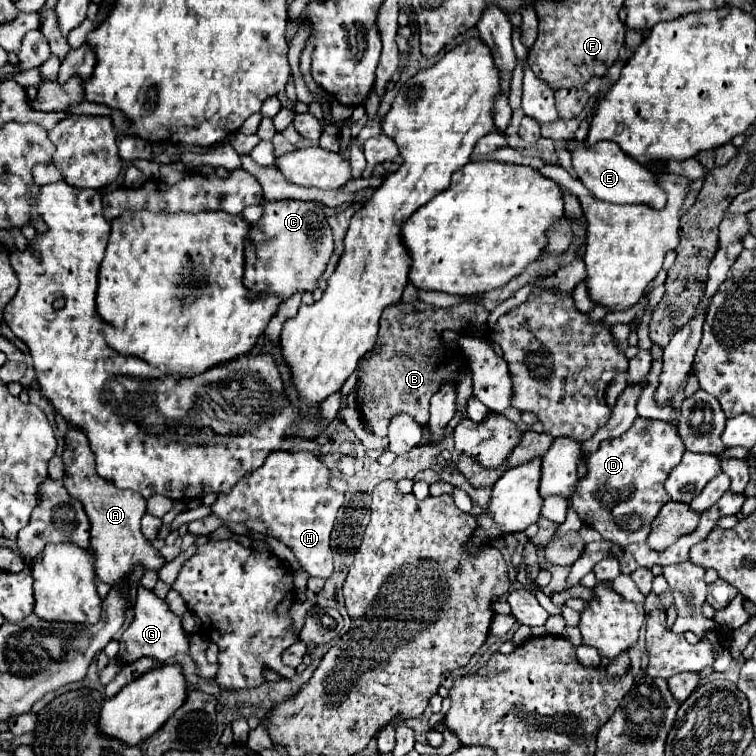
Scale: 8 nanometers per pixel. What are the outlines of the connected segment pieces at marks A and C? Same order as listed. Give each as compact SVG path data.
M68 425L66 447L62 453L64 461L64 485L72 497L76 497L90 519L90 547L96 553L96 575L100 581L110 585L122 581L134 565L144 565L144 569L160 569L164 559L160 551L154 549L140 531L140 519L146 513L146 499L134 491L122 491L112 481L98 477L94 467L94 453L86 441L82 429Z
M294 199L264 205L262 219L252 225L246 239L244 285L250 289L250 297L256 293L278 293L286 299L296 291L316 289L316 281L334 251L334 241L322 209L312 205L312 201Z

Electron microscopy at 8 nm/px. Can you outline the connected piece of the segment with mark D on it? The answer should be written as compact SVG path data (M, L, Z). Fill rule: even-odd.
M638 417L624 435L602 441L598 451L586 459L586 477L578 479L568 507L576 511L584 525L596 529L608 541L622 547L642 543L650 533L650 521L658 515L660 507L670 501L664 483L684 451L674 427L664 421ZM636 427L642 431L634 431Z

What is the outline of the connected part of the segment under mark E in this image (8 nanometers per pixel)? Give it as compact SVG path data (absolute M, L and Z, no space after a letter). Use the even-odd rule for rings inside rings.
M568 139L564 141L566 151L572 155L572 167L584 187L598 199L610 203L646 203L650 207L662 209L666 203L664 191L656 185L656 177L640 163L636 163L630 155L622 153L622 149L610 141L600 141L596 145L588 145L586 141Z

